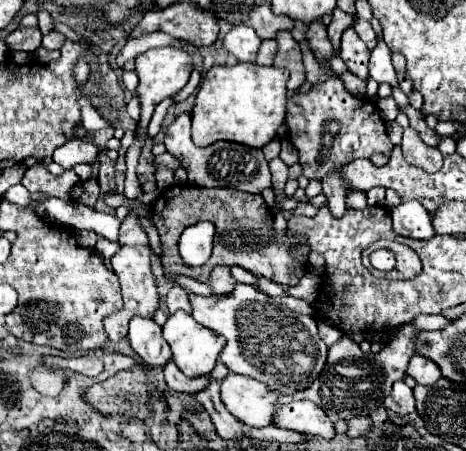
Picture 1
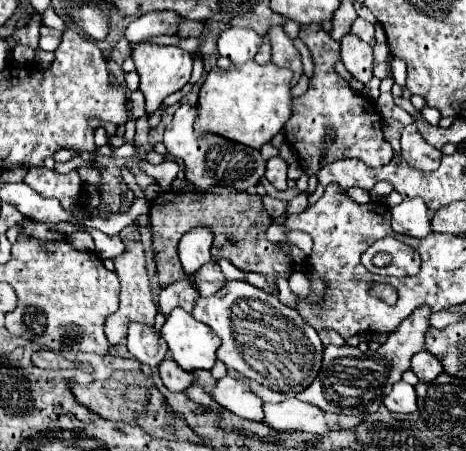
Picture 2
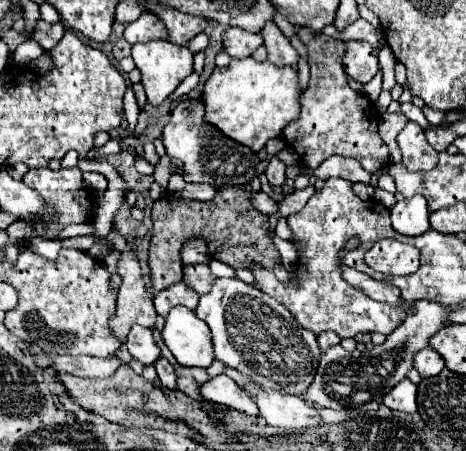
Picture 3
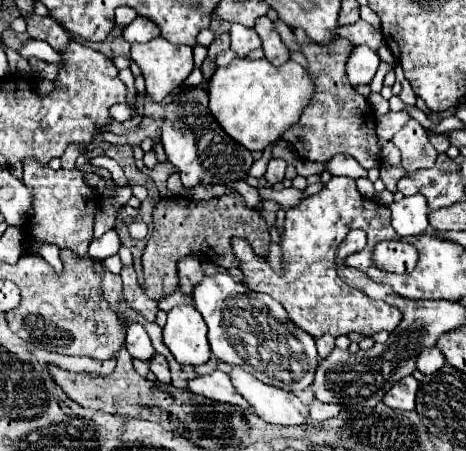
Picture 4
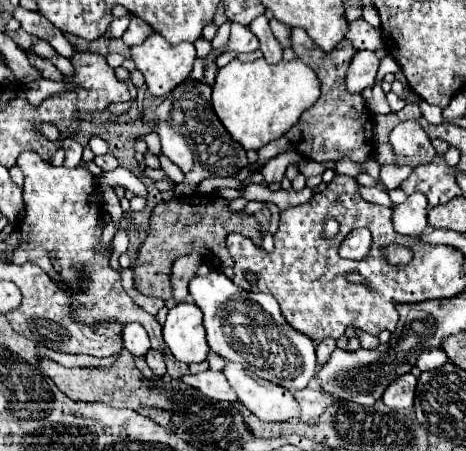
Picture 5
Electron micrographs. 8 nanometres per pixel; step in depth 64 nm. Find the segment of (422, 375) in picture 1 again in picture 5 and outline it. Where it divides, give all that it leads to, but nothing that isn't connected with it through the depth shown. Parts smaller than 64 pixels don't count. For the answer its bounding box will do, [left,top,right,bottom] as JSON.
[416,348,448,372]

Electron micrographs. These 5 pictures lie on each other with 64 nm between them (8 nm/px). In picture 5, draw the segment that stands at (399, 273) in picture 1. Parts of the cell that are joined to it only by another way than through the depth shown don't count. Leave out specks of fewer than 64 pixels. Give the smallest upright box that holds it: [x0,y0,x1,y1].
[384,244,414,266]

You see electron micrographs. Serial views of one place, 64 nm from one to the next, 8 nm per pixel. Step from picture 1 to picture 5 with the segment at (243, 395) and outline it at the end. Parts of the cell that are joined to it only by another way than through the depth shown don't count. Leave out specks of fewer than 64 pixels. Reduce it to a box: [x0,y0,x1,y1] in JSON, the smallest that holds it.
[182,370,236,402]

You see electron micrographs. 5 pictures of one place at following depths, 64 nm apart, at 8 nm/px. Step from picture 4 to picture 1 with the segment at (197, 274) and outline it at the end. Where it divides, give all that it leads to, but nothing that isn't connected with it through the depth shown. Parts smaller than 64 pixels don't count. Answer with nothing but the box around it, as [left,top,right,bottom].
[208,266,236,294]

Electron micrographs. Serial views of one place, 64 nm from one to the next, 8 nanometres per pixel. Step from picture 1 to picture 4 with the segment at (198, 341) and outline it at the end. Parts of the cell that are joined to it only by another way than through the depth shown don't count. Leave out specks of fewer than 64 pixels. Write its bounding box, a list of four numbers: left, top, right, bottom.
[164,304,212,366]

